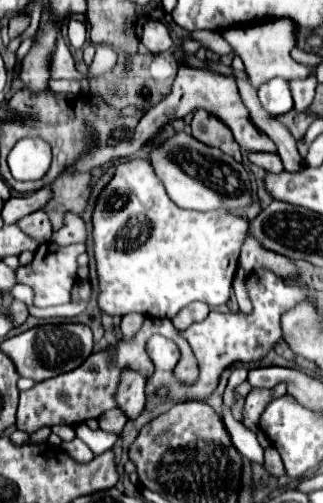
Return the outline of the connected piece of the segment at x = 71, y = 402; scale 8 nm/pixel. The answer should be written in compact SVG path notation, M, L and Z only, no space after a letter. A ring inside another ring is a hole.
M148 317L146 323L142 325L142 329L130 341L118 341L116 345L110 345L108 349L104 349L100 353L92 353L78 369L64 373L60 377L52 377L42 383L36 383L28 391L20 391L18 421L16 421L18 429L32 433L44 425L48 425L48 427L58 425L58 423L76 425L76 423L84 423L86 419L98 419L104 411L118 409L116 389L118 389L122 371L130 369L130 371L140 373L146 379L154 373L154 365L152 365L150 357L146 355L146 341L154 333L160 333L160 335L172 339L184 353L190 353L188 341L184 341L184 337L172 325L172 321L156 321L156 319Z

